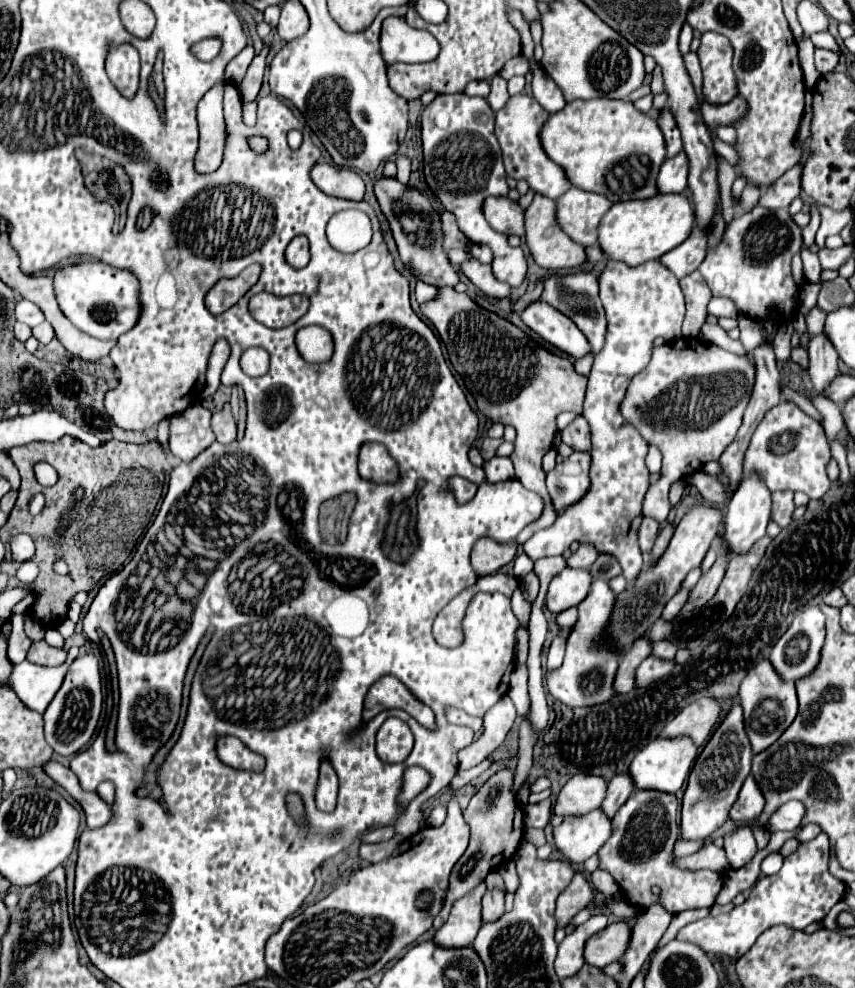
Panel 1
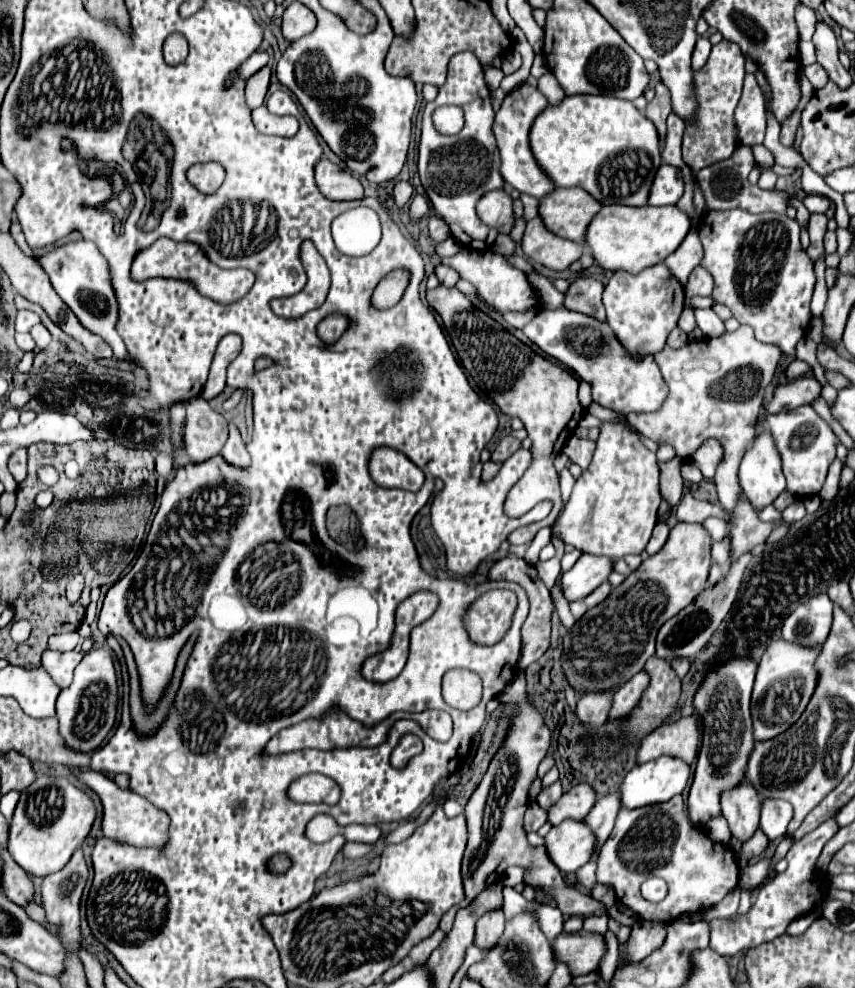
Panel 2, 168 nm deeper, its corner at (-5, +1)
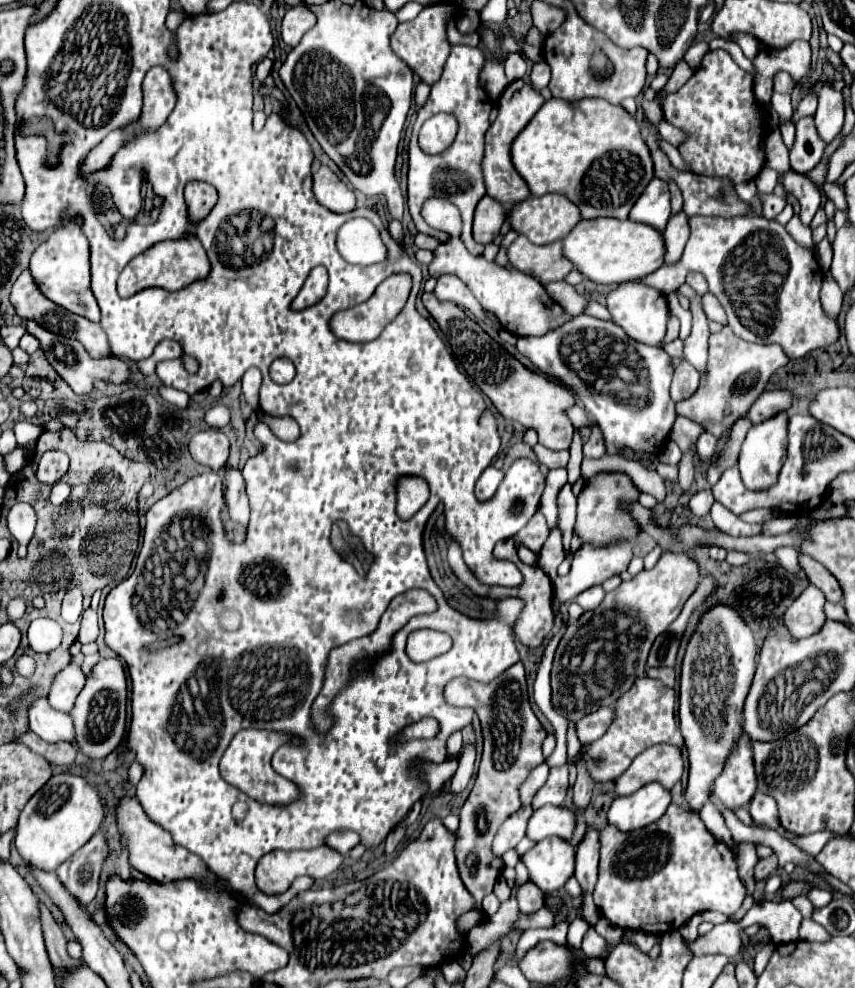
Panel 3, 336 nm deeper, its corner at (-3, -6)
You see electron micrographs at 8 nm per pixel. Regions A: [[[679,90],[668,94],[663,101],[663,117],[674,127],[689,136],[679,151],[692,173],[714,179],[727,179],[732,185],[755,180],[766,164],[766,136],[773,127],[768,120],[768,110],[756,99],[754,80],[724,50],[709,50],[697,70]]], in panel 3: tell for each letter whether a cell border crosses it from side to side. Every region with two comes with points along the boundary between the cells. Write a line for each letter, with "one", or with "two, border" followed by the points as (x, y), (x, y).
A: one

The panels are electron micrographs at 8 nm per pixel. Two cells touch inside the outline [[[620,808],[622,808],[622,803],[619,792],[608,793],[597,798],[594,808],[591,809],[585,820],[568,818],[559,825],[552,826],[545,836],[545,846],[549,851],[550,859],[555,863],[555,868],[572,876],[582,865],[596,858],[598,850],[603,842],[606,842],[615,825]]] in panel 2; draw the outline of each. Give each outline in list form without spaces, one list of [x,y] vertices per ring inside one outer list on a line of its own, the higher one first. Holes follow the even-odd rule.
[[[619,792],[608,793],[597,798],[594,808],[585,817],[586,824],[590,825],[598,839],[597,850],[610,835],[620,808],[622,803]]]
[[[568,818],[545,836],[546,850],[555,868],[569,875],[596,858],[598,839],[585,820]]]

